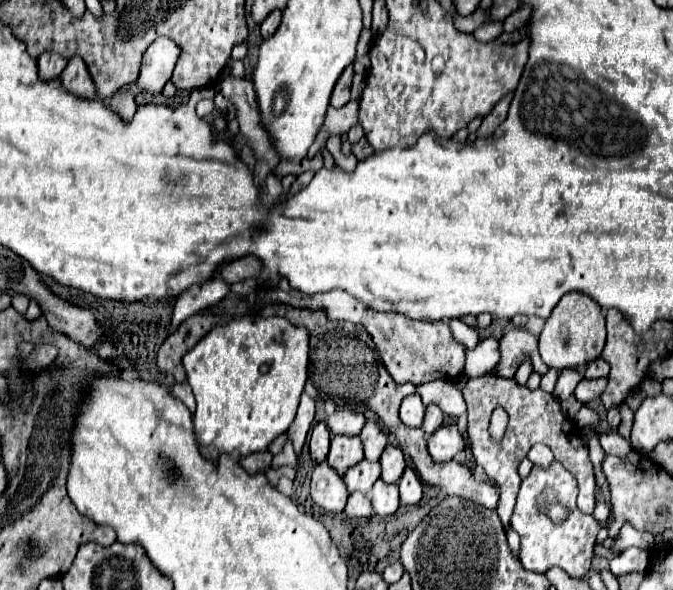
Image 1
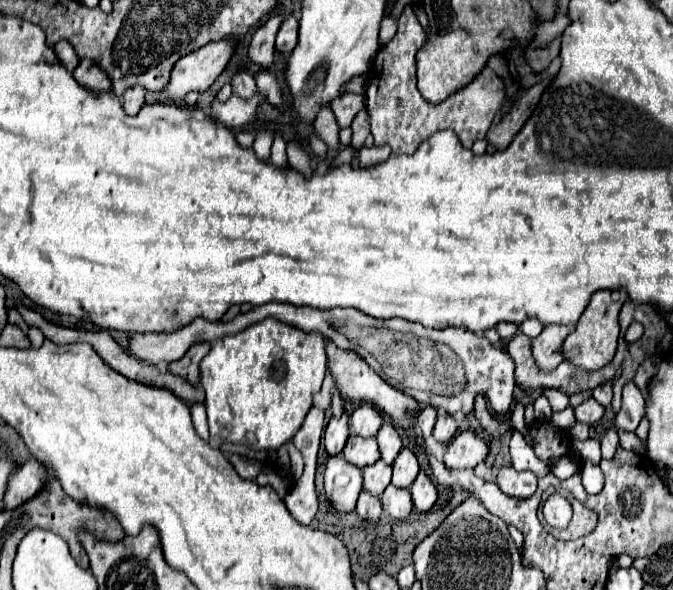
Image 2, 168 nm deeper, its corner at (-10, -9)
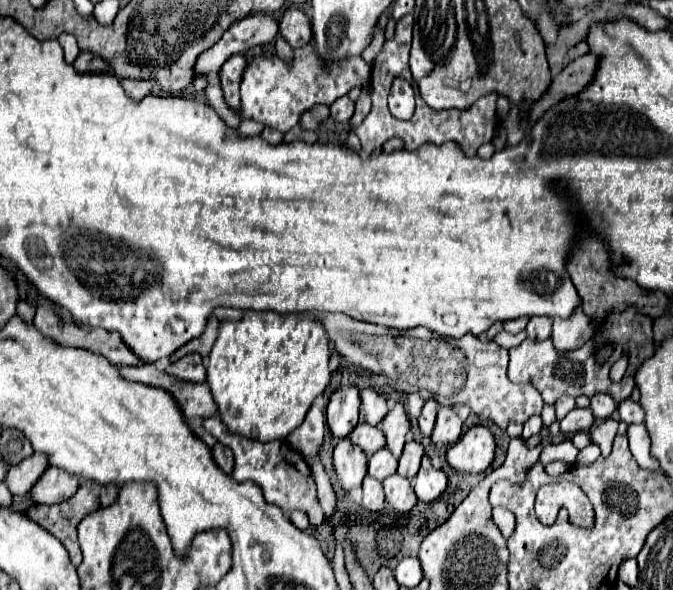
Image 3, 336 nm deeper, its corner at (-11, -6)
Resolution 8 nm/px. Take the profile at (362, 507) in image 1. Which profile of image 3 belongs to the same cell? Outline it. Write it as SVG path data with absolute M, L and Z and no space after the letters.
M366 477L364 479L364 497L362 497L362 507L368 511L382 511L384 507L384 491L382 491L382 483Z

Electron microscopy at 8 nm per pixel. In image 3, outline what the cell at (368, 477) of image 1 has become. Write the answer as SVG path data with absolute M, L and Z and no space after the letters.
M386 447L380 449L380 451L376 451L368 459L368 475L374 477L374 479L378 479L378 481L384 481L386 477L394 475L396 467L398 467L398 461L396 461L396 457L392 457L392 453Z

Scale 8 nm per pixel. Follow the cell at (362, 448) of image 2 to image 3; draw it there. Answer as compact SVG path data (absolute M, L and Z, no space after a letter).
M358 423L348 437L350 437L350 441L352 441L354 445L358 445L368 457L386 445L386 437L384 437L382 429L380 429L380 427L372 427L372 425L368 425L368 423Z

